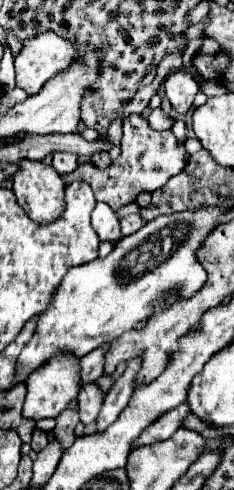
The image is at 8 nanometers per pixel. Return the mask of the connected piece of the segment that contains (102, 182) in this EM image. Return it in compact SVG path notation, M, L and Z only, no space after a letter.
M132 113L124 119L124 137L120 145L122 145L122 153L110 167L100 169L94 163L78 163L78 167L72 173L62 175L64 183L66 185L72 181L88 183L94 191L96 201L104 201L114 211L118 211L124 205L136 201L136 197L142 191L152 193L162 185L166 185L168 179L182 173L188 163L188 153L184 149L184 143L180 143L170 129L168 131L152 129L148 119L140 113Z

